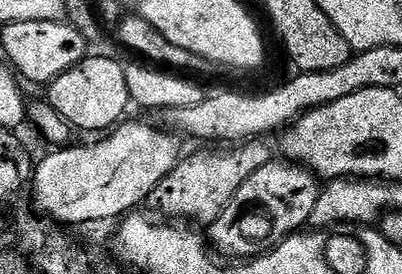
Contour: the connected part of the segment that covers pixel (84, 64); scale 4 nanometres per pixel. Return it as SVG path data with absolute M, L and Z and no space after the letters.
M89 55L62 75L58 75L46 86L46 100L68 122L73 130L85 129L99 134L111 130L125 120L124 112L130 109L126 91L126 71L121 62L107 55Z

